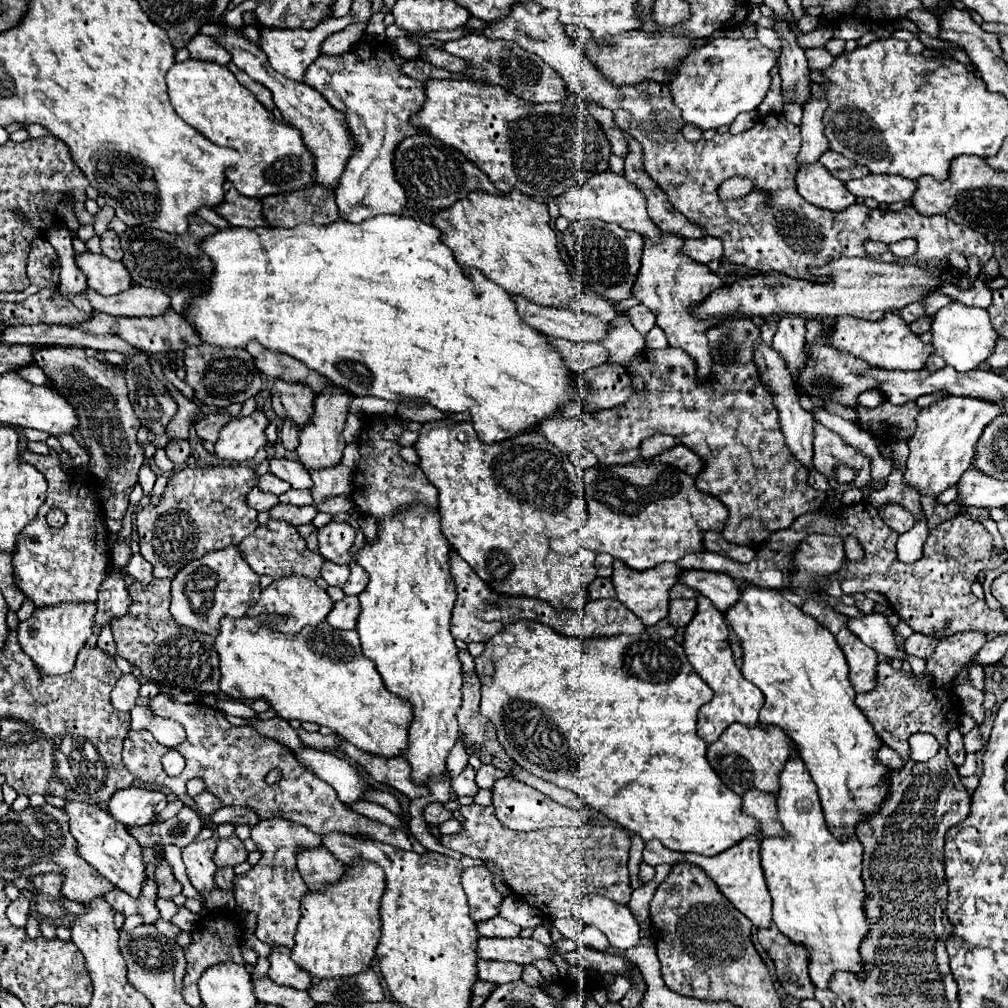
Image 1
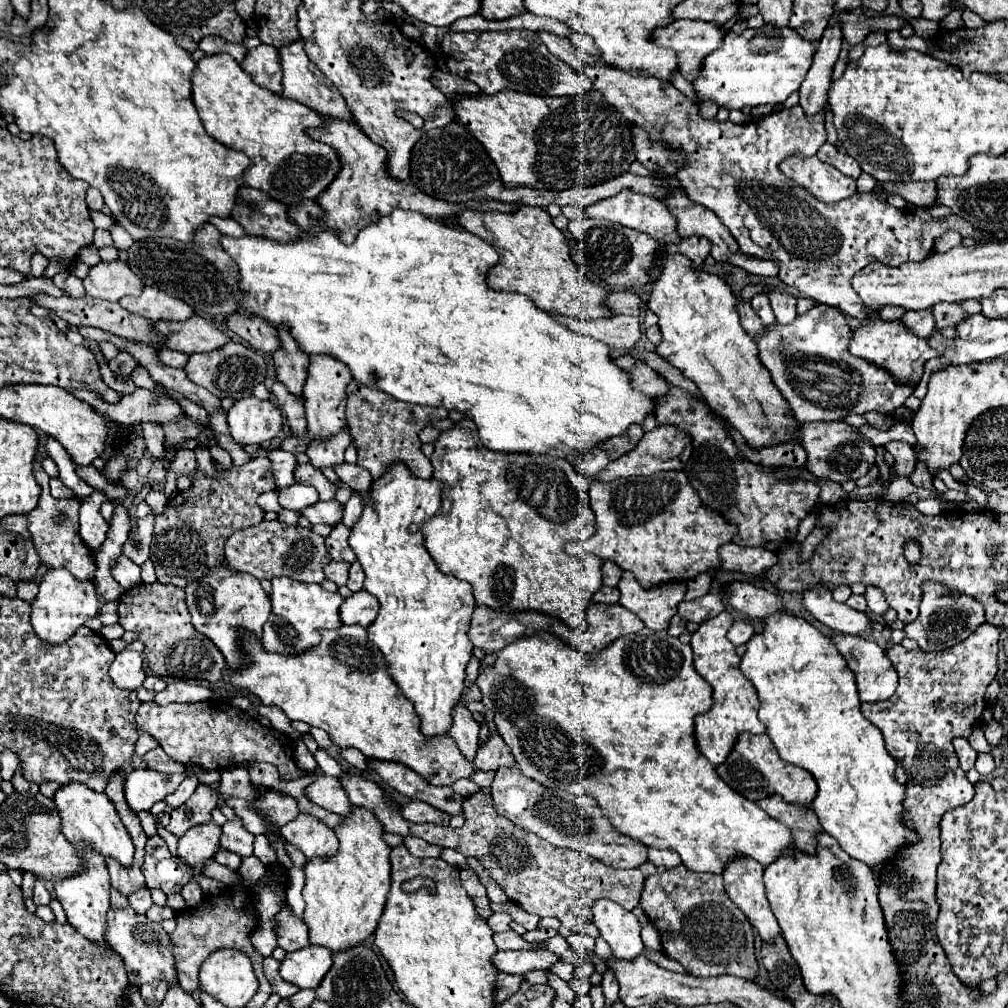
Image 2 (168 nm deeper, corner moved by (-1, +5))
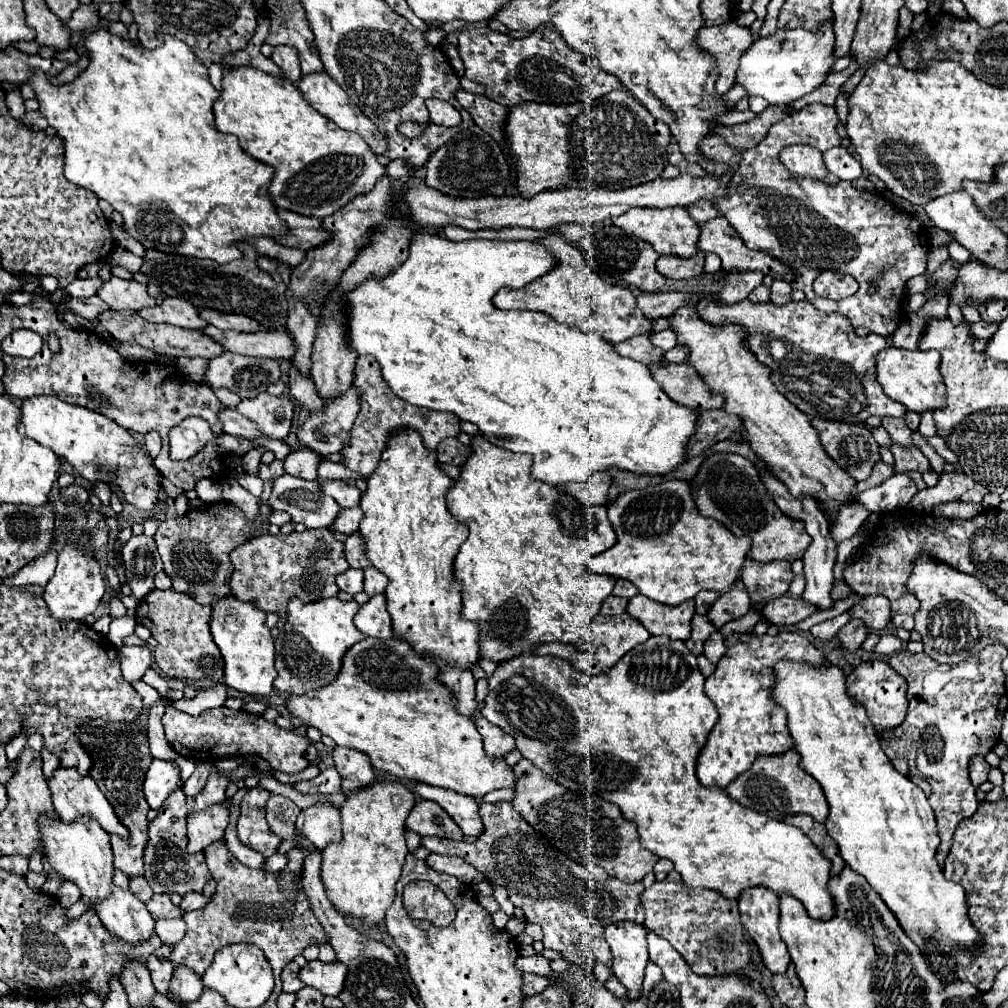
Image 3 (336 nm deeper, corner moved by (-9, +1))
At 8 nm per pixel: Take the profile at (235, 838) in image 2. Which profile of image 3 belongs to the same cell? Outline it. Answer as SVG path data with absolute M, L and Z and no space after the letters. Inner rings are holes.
M262 787L248 789L248 793L244 795L244 799L240 803L240 817L238 817L238 825L236 825L238 839L246 847L262 853L264 857L274 855L276 847L280 843L280 839L270 833L268 823L264 819L264 803L266 803L268 795L270 793Z

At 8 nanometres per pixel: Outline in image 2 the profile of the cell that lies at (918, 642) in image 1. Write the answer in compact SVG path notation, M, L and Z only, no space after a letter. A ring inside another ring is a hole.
M924 581L922 583L920 615L916 617L916 621L908 623L904 627L904 631L910 639L918 641L920 649L924 649L924 651L944 651L944 649L950 649L956 643L964 641L982 623L986 623L984 607L976 599L972 599L972 597L960 593L960 591L954 591L954 589L950 589L942 583Z

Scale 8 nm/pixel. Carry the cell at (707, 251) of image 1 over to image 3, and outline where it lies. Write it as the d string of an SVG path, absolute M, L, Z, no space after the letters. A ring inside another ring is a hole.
M702 253L688 259L676 255L662 255L660 261L656 261L656 269L668 279L690 279L702 273L702 259Z

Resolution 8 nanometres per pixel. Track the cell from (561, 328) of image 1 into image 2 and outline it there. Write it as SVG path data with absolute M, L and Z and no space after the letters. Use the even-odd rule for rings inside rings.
M552 313L562 325L570 327L572 331L578 331L582 335L588 335L592 339L598 339L610 347L612 359L626 355L634 345L640 341L640 317L628 317L628 315L614 315L608 319L594 319L594 321L576 321L572 317L562 317Z

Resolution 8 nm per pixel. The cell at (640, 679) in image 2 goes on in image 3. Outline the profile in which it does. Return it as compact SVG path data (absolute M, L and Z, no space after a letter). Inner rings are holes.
M650 637L640 647L634 647L632 651L628 651L628 655L624 655L612 669L602 671L600 675L588 675L584 671L578 671L576 667L572 667L570 663L564 663L564 659L554 657L554 655L544 655L544 657L520 655L520 657L498 663L496 671L488 677L488 695L484 701L486 701L486 707L482 709L482 715L490 723L494 723L496 727L500 727L502 731L506 731L508 735L512 735L516 739L516 749L522 753L524 759L532 761L550 779L554 779L556 783L560 783L562 787L566 787L570 791L594 793L594 795L600 795L602 799L608 799L610 803L616 803L620 807L624 819L636 823L638 835L640 835L640 845L644 849L656 853L658 857L670 859L674 863L674 869L682 875L684 883L688 883L690 887L708 887L708 889L720 891L722 895L738 899L744 889L764 885L764 887L770 887L776 895L786 891L786 893L794 895L796 899L800 899L804 903L808 915L814 919L830 919L832 917L834 903L832 903L832 897L828 895L828 889L826 889L826 883L830 879L830 865L828 865L828 859L824 859L820 855L820 851L816 851L816 845L800 829L796 829L784 821L768 819L766 815L760 815L748 807L742 807L738 801L732 801L732 797L722 787L704 787L698 781L696 759L698 759L698 753L700 753L702 743L706 741L710 729L718 721L718 711L704 693L704 675L698 671L694 653L688 651L682 641L672 641L668 637ZM512 675L522 675L528 681L528 687L526 685L520 685L520 687L518 685L506 685L506 681Z

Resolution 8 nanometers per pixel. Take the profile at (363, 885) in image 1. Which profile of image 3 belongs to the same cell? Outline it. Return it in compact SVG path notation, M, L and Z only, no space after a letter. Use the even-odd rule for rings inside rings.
M374 783L366 791L346 795L340 809L342 813L342 841L332 843L322 851L322 873L324 891L342 915L368 925L380 925L386 909L394 903L396 881L408 847L404 841L404 821L414 807L414 793L402 783Z

